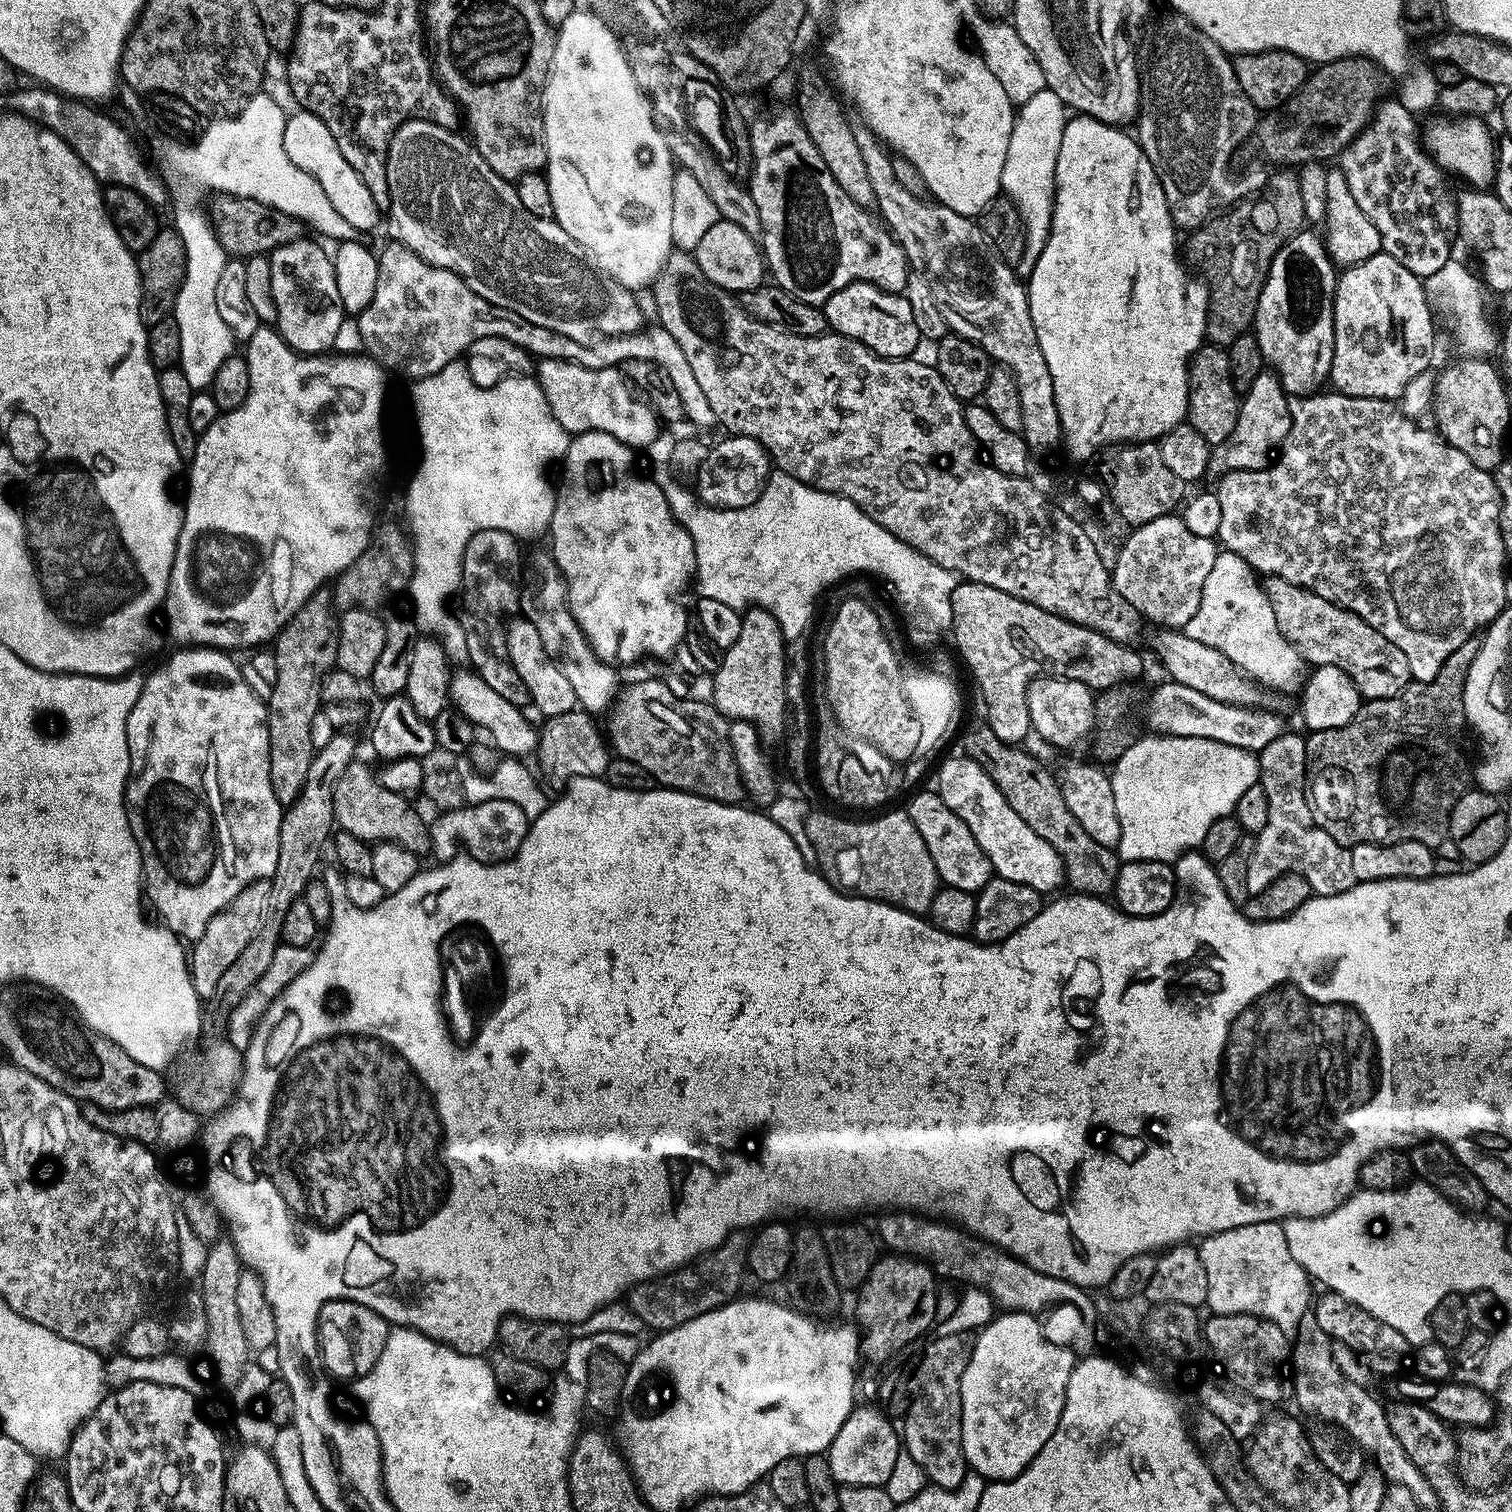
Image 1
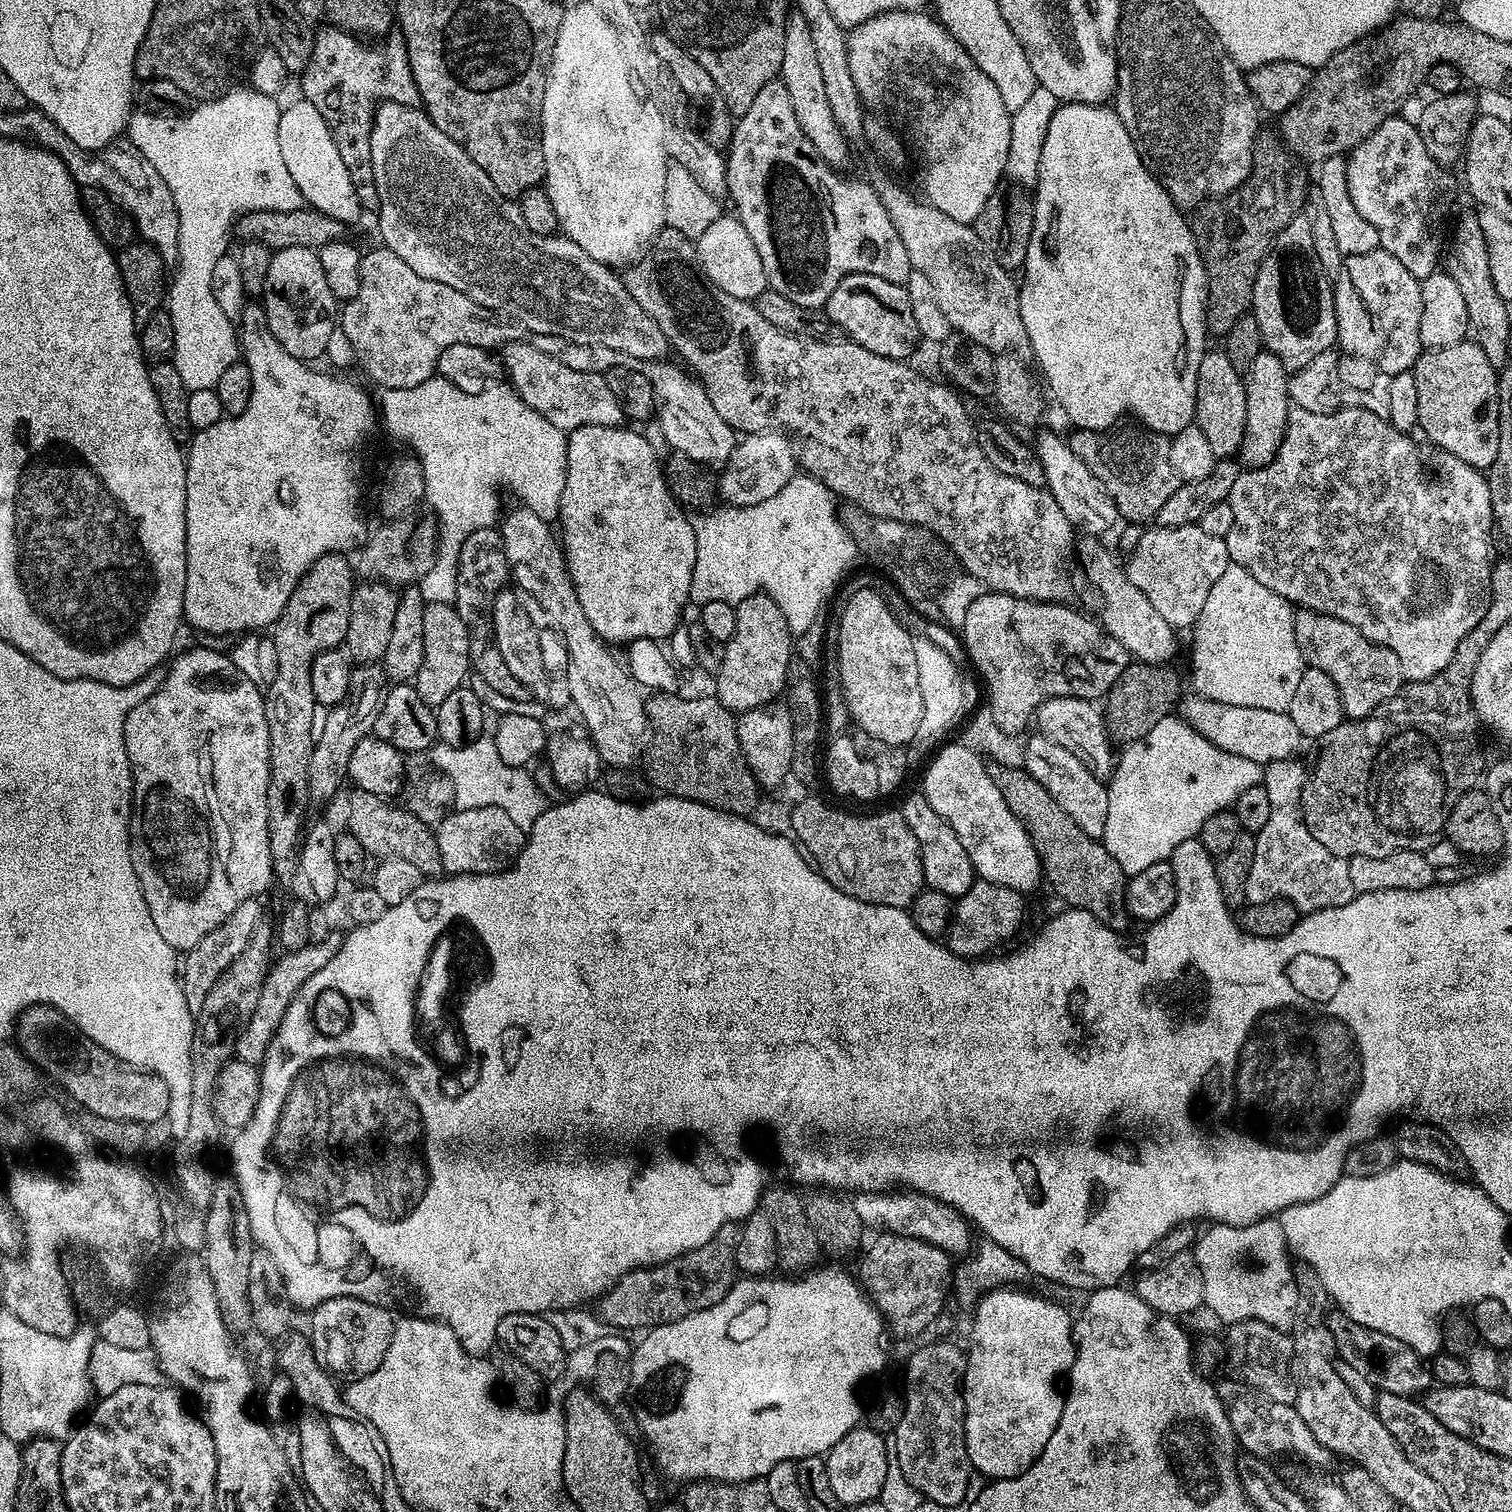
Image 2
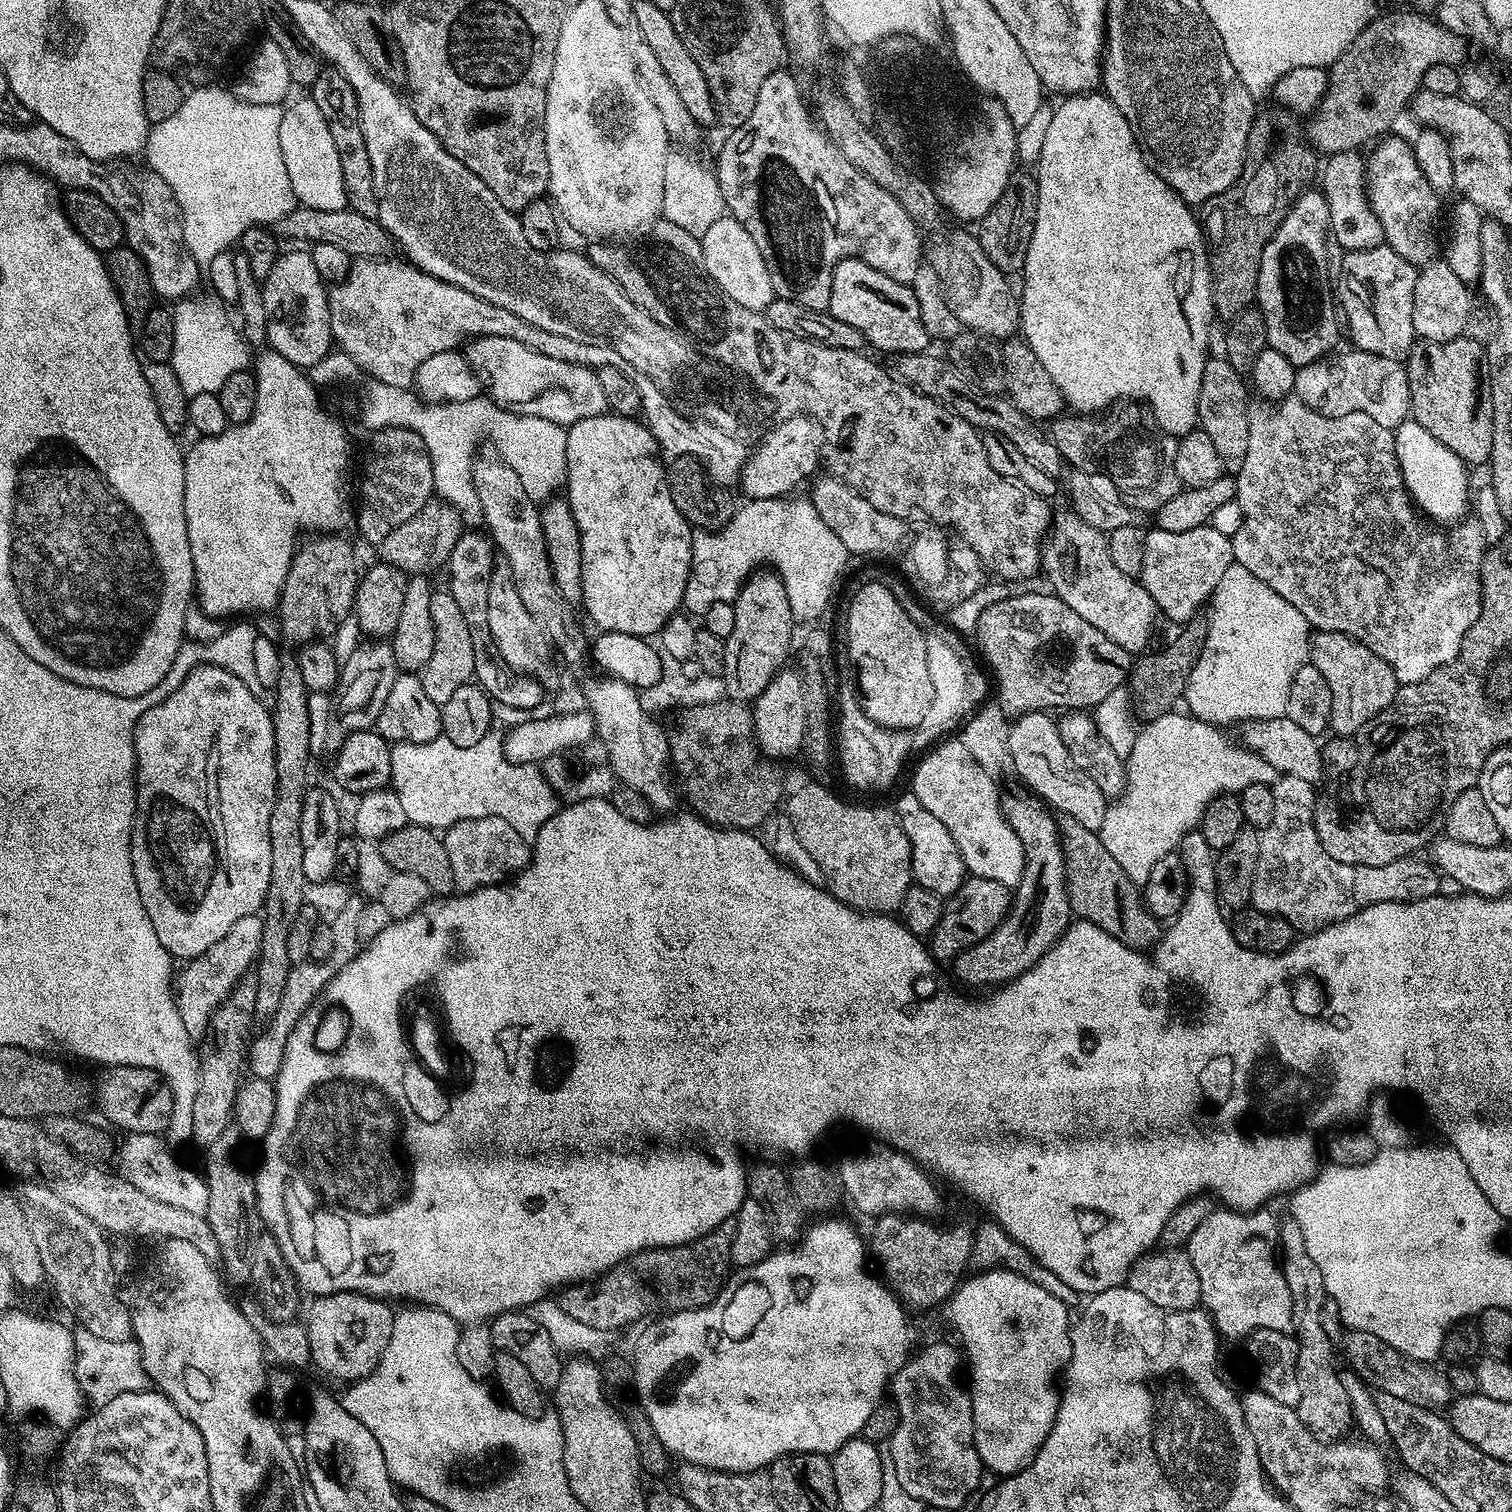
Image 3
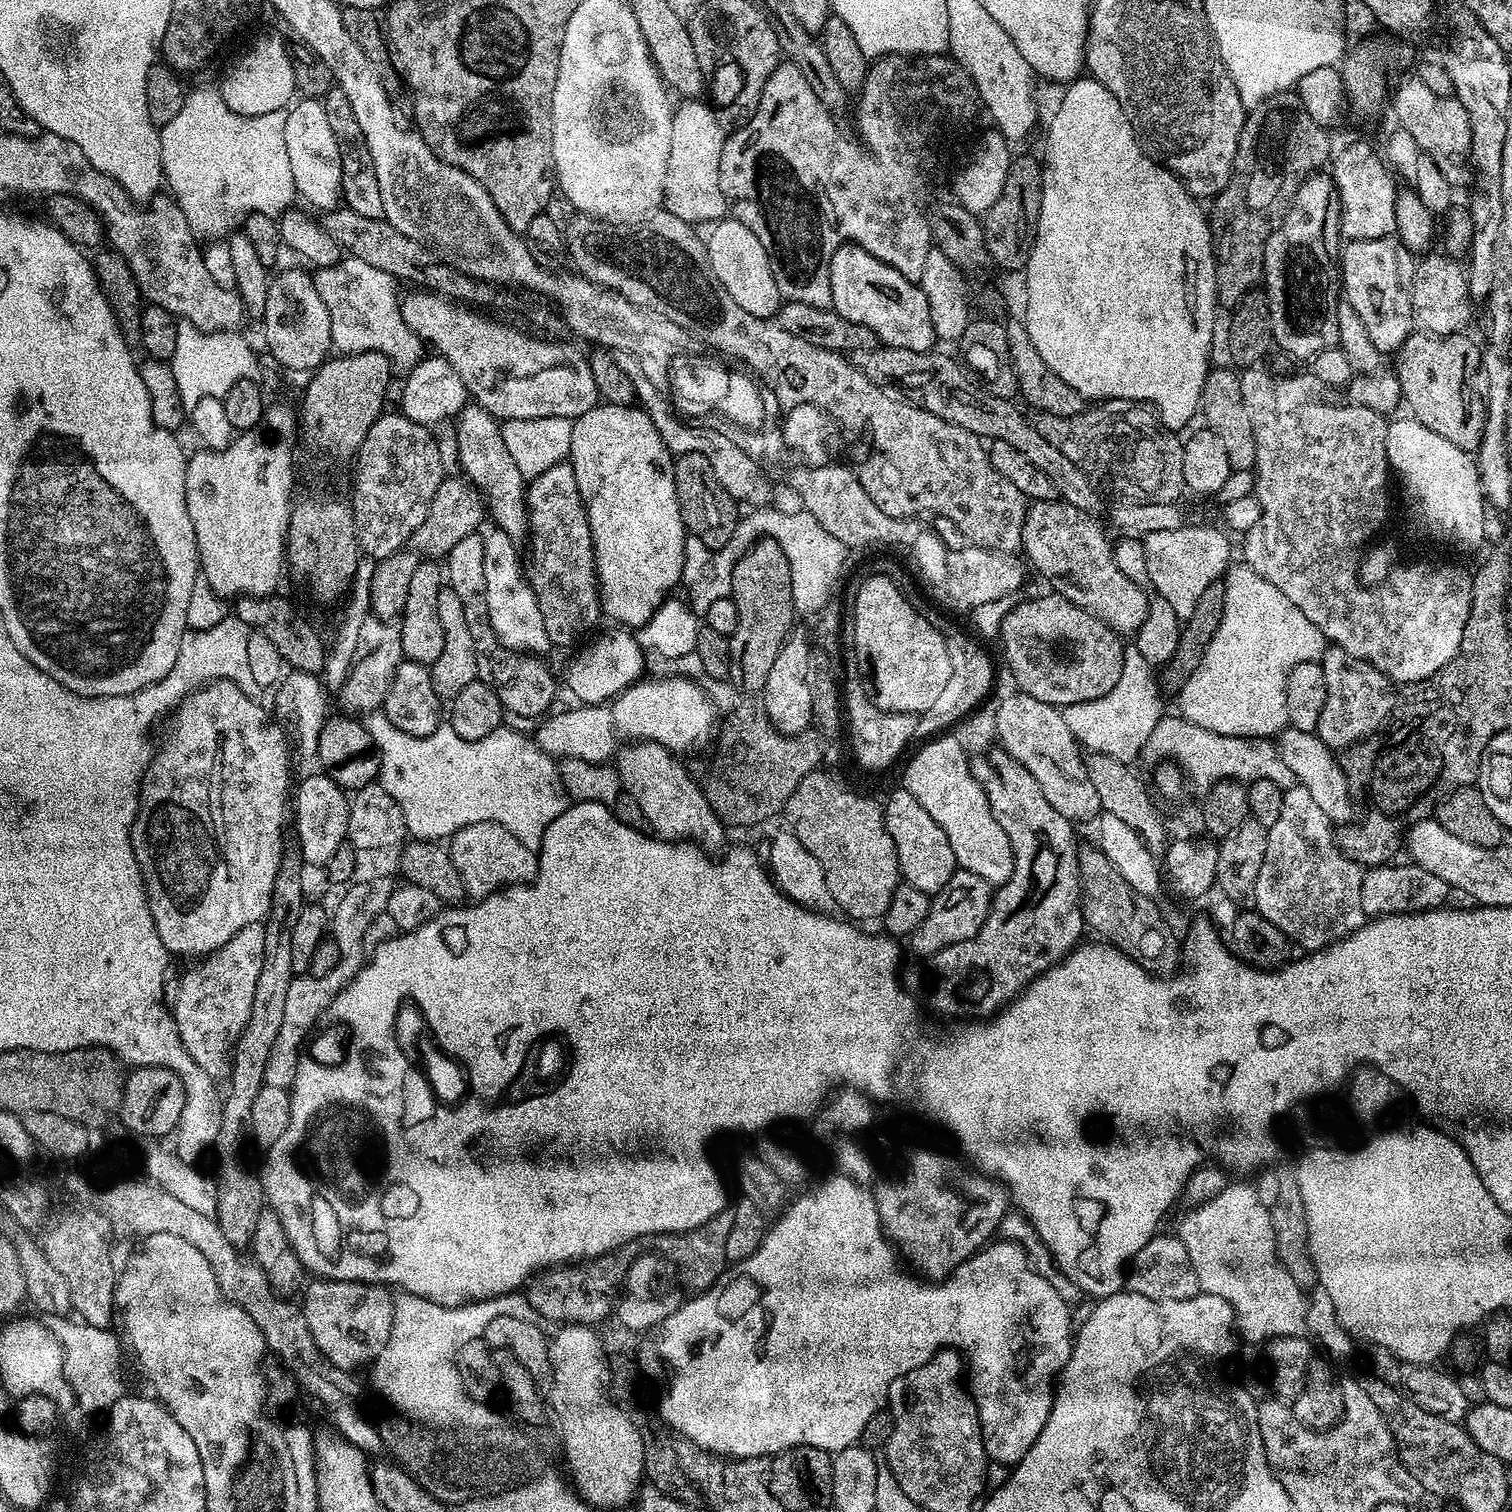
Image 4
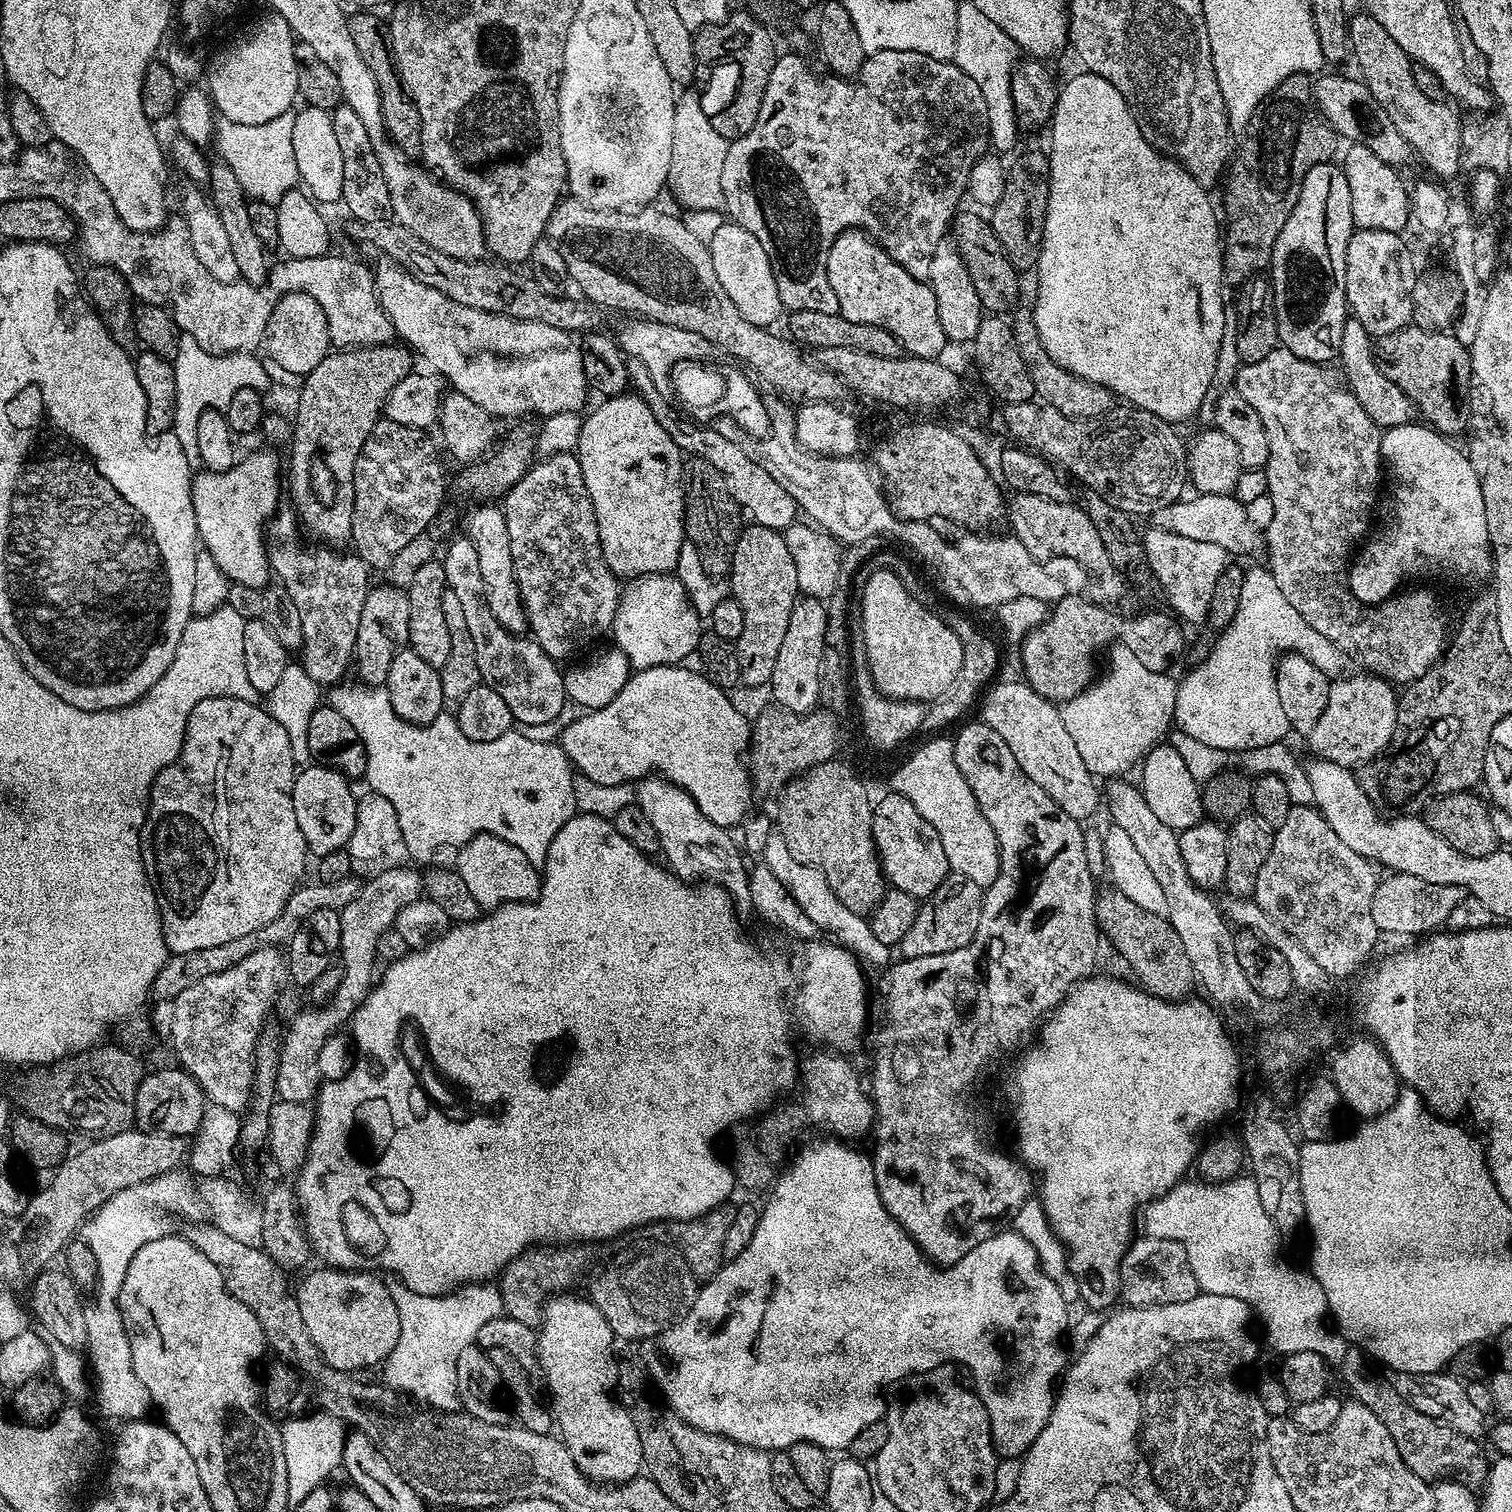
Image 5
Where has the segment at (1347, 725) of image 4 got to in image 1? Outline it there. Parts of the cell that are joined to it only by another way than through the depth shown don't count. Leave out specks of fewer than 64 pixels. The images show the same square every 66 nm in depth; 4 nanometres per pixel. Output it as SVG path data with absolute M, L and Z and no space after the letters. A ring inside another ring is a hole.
M1273 577L1265 579L1262 587L1274 606L1285 638L1300 651L1300 657L1309 665L1338 666L1338 670L1352 679L1365 701L1385 700L1408 687L1410 673L1406 654L1398 650L1398 646L1388 643L1374 626L1297 584Z

